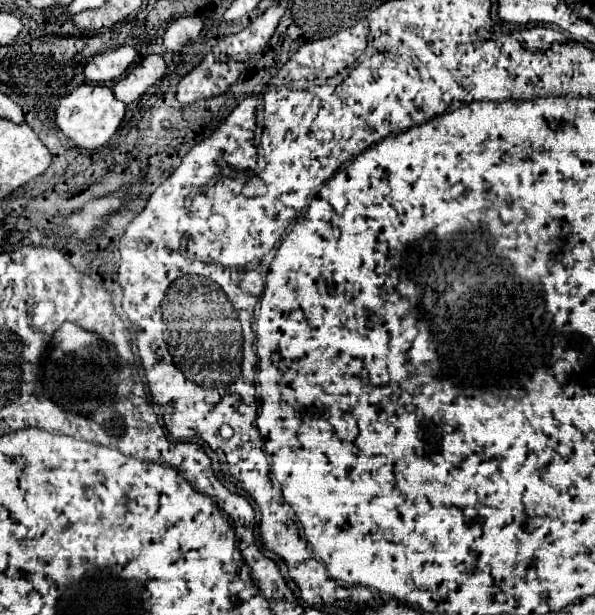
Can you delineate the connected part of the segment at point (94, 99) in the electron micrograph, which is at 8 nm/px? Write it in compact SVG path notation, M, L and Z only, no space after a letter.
M82 84L72 94L62 98L56 106L56 124L58 128L72 138L80 148L86 150L98 150L102 148L120 128L122 120L126 114L126 106L116 100L114 92L108 86L92 86L92 84Z

